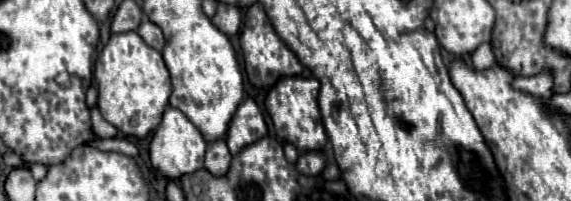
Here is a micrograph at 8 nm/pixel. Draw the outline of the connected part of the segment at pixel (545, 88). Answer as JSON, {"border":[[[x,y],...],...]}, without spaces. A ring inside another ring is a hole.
{"border":[[[543,69],[537,75],[531,75],[531,77],[517,77],[513,87],[517,87],[519,91],[525,91],[525,93],[531,93],[535,97],[545,97],[545,99],[555,95],[553,73],[549,69]]]}

